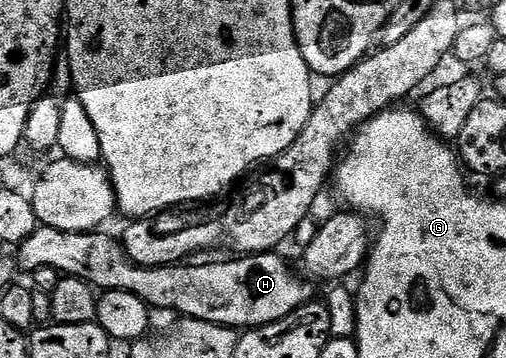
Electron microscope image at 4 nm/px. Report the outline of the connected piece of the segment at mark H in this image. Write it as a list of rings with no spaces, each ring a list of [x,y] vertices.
[[[40,227],[37,231],[30,236],[24,244],[18,245],[17,252],[17,264],[20,269],[23,268],[27,271],[27,274],[34,274],[38,268],[52,268],[57,270],[63,276],[72,276],[78,280],[84,280],[87,284],[90,284],[92,288],[96,290],[102,290],[103,292],[128,292],[129,294],[137,294],[137,298],[141,298],[141,302],[145,302],[147,307],[152,310],[158,310],[158,308],[164,308],[167,312],[177,312],[180,317],[191,317],[193,319],[200,320],[201,322],[219,324],[221,327],[232,328],[234,330],[262,330],[272,326],[279,326],[286,316],[294,317],[302,304],[307,304],[311,300],[311,288],[312,285],[308,283],[306,279],[298,271],[294,272],[285,261],[279,257],[278,251],[273,252],[261,252],[258,256],[245,256],[240,255],[238,258],[231,258],[235,260],[227,260],[224,264],[195,264],[199,262],[184,262],[182,264],[172,264],[170,268],[146,268],[145,266],[137,266],[127,256],[127,252],[124,251],[122,243],[118,239],[115,240],[111,236],[106,236],[106,231],[96,230],[93,232],[62,232],[56,228],[44,228]]]

